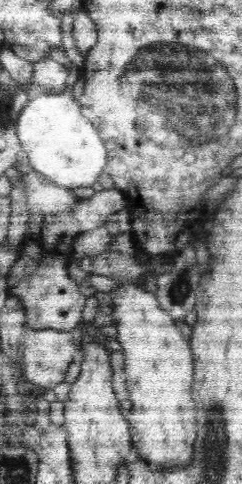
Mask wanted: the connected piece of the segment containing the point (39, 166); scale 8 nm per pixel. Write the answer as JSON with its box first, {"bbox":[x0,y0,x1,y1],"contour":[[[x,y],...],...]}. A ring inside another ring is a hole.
{"bbox":[16,62,108,188],"contour":[[[72,62],[68,70],[63,91],[54,94],[39,93],[32,95],[30,100],[20,111],[16,121],[16,134],[18,135],[22,150],[22,158],[28,162],[30,168],[44,175],[49,181],[66,188],[78,186],[97,186],[97,180],[108,163],[108,151],[100,138],[97,128],[81,113],[81,103],[72,93],[73,86],[79,78],[80,69]]]}

